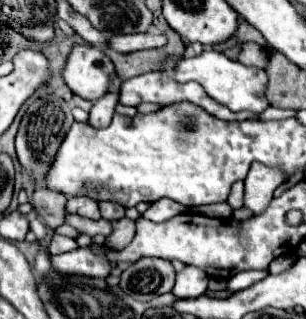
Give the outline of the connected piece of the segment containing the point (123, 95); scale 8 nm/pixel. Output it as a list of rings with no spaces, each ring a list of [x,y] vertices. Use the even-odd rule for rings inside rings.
[[[148,72],[148,74],[142,74],[142,76],[134,76],[126,82],[122,82],[120,86],[120,104],[126,104],[126,106],[138,106],[140,102],[154,102],[154,104],[166,104],[166,102],[180,102],[180,100],[188,100],[188,102],[194,102],[198,106],[202,106],[204,110],[212,112],[214,116],[222,118],[222,120],[248,120],[248,118],[254,118],[256,114],[252,112],[232,112],[232,110],[226,110],[226,106],[222,104],[216,104],[212,102],[212,98],[206,94],[206,90],[198,84],[198,82],[176,82],[170,72]]]

